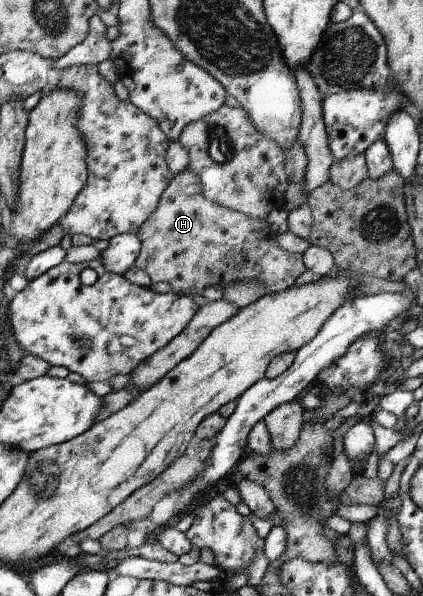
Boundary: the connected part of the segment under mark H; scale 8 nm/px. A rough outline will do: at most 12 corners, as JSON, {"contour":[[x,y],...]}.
{"contour":[[173,175],[137,235],[152,284],[264,294],[307,270],[266,220]]}

